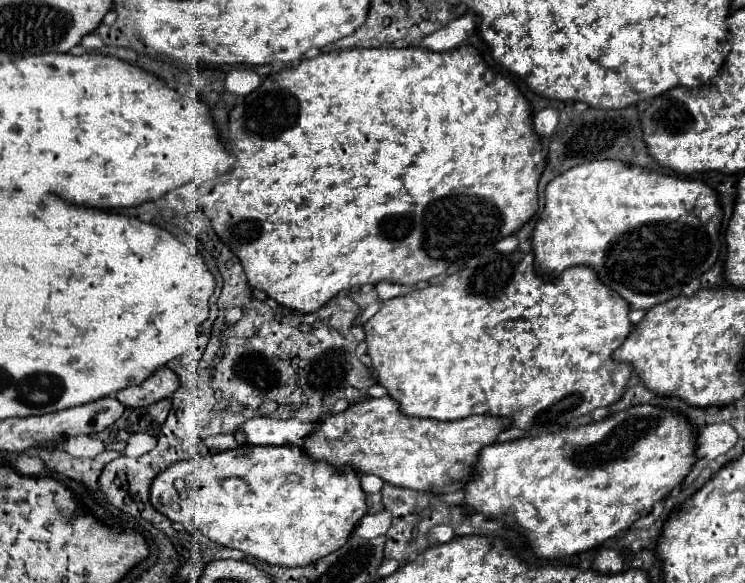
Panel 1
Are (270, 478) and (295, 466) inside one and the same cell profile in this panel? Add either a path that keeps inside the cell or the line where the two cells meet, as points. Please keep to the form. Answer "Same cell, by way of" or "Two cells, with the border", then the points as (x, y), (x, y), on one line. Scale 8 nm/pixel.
Same cell, by way of (280, 468)

